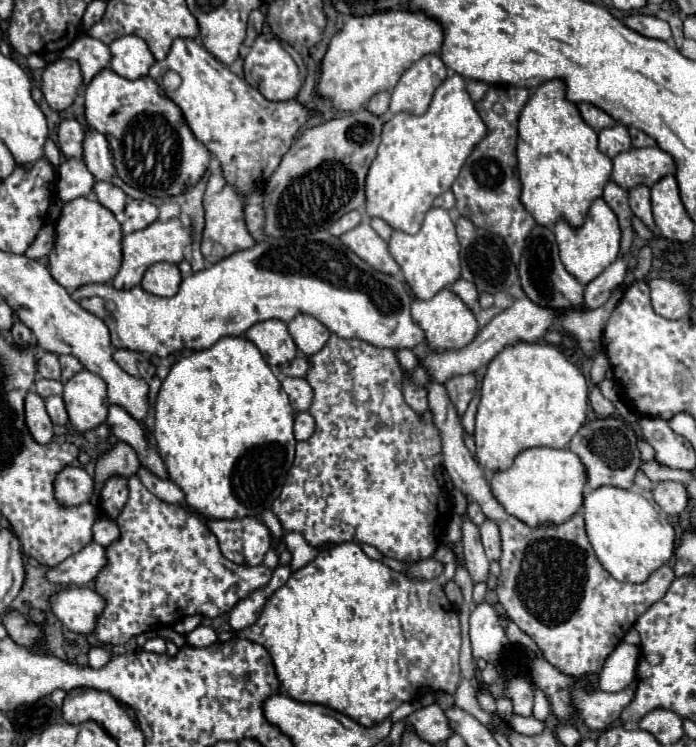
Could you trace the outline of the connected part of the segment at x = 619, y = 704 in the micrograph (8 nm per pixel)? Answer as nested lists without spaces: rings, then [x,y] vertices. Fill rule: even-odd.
[[[636,683],[620,692],[611,694],[600,689],[595,690],[592,694],[586,694],[582,686],[576,686],[572,696],[578,708],[578,716],[586,722],[586,726],[590,730],[606,730],[610,724],[614,724],[620,718],[622,708],[630,704],[635,691]]]

